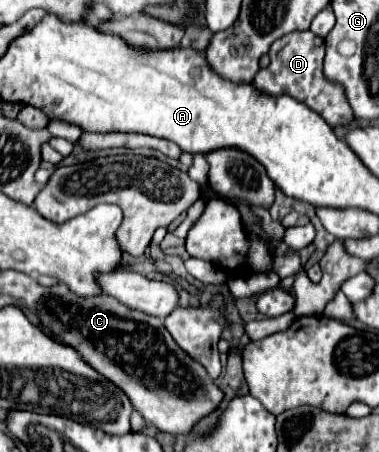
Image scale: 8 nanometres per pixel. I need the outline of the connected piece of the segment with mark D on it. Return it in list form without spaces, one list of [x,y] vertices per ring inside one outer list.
[[[294,32],[294,34],[282,36],[272,44],[268,54],[270,54],[270,66],[262,68],[252,80],[252,86],[260,94],[268,94],[268,96],[288,94],[298,102],[304,102],[308,108],[316,110],[332,128],[346,126],[354,120],[354,112],[350,104],[344,100],[344,90],[324,80],[324,74],[322,74],[324,40],[320,36],[312,32]]]

